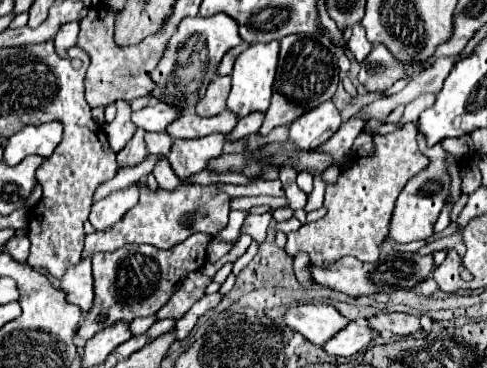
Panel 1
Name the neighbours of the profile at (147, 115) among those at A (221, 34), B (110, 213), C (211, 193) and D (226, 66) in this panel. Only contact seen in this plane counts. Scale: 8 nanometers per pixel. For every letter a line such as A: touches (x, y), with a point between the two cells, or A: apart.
A: touches (167, 104)
B: apart
C: apart
D: apart

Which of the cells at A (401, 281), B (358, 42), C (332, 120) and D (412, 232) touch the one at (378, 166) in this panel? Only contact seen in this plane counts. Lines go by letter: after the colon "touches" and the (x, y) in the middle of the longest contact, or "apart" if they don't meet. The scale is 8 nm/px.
A: touches (344, 256)
B: apart
C: apart
D: touches (408, 180)

